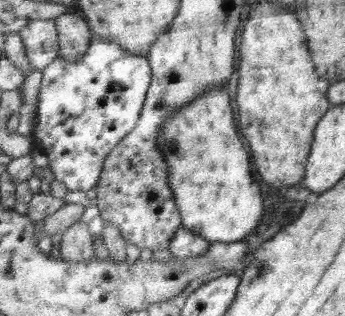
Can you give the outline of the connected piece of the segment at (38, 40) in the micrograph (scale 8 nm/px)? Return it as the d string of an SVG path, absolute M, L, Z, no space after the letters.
M53 19L31 20L18 34L34 70L42 71L59 56L60 46Z

